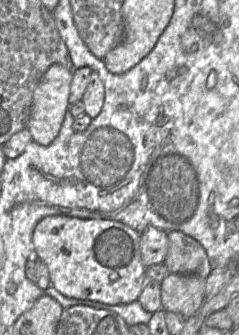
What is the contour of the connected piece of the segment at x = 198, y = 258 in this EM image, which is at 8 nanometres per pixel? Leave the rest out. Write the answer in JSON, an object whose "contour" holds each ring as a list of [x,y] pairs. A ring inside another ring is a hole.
{"contour":[[[167,231],[168,252],[163,264],[170,273],[208,277],[212,268],[204,247],[182,231]]]}

